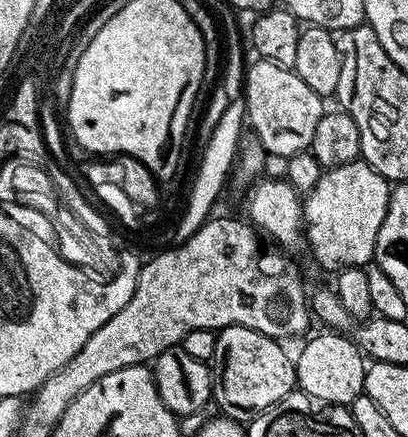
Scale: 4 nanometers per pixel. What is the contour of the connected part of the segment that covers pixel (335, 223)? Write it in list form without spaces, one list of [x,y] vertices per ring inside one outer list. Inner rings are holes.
[[[364,160],[342,166],[330,166],[322,173],[319,184],[303,198],[303,217],[307,248],[313,252],[318,264],[325,270],[336,272],[346,266],[368,267],[375,258],[375,240],[379,240],[379,228],[383,228],[383,216],[387,216],[391,183]]]

